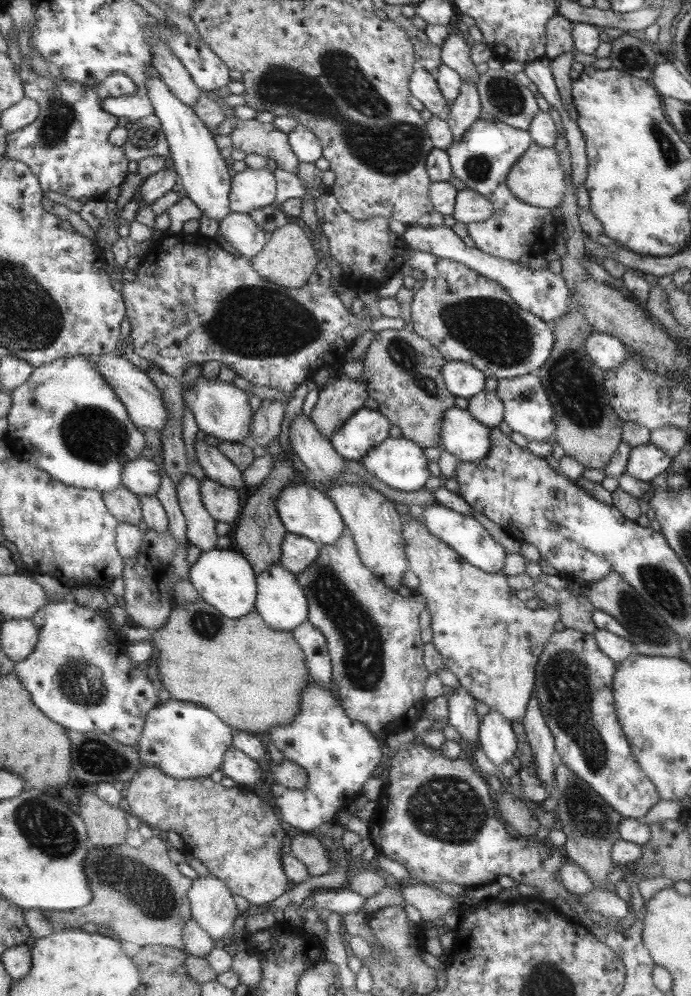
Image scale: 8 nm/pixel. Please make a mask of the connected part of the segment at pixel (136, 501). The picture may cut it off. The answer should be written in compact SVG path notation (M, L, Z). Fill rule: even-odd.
M124 484L112 491L104 492L104 501L108 505L109 512L112 512L121 523L137 525L144 520L140 497Z

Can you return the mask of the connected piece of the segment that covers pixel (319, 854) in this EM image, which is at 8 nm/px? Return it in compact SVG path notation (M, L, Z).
M297 835L292 838L290 846L297 860L305 866L309 877L321 876L321 874L329 871L327 852L323 848L323 845L319 843L317 835Z

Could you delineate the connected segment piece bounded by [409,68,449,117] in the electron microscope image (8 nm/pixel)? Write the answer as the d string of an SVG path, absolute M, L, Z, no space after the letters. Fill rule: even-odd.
M421 68L414 69L409 79L409 92L423 105L428 116L443 117L448 110L448 102L437 88L434 76Z

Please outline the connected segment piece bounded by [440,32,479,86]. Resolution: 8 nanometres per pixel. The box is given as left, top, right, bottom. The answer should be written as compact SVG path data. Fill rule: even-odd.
M453 33L444 40L440 46L440 62L455 70L461 80L467 79L476 86L479 75L469 60L468 45L463 42L460 33Z

